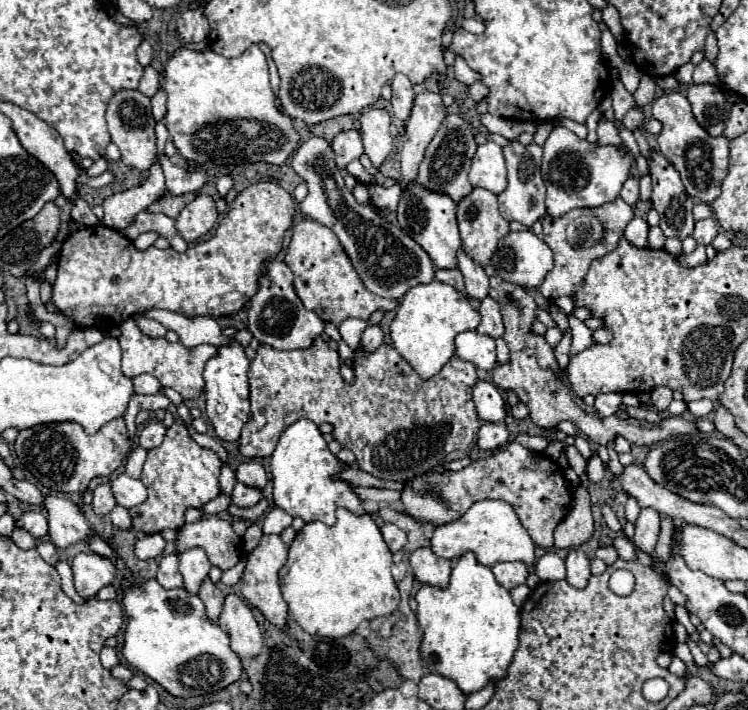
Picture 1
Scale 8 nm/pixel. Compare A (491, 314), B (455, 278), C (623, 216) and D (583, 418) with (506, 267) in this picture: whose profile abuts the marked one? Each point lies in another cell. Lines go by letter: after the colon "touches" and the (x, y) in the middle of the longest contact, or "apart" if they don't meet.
A: apart
B: apart
C: touches (552, 258)
D: touches (510, 281)

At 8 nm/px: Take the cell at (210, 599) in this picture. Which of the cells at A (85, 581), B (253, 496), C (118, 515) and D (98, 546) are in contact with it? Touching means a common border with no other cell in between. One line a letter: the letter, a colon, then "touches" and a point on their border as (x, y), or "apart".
A: apart
B: apart
C: apart
D: apart

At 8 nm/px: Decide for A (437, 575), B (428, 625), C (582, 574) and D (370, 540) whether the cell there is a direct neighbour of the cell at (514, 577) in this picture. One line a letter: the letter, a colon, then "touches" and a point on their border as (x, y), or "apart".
A: apart
B: touches (497, 581)
C: apart
D: apart

